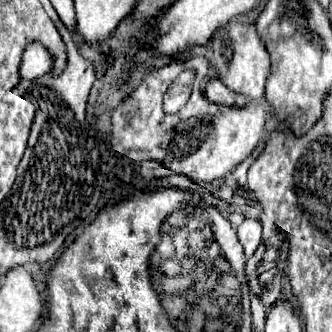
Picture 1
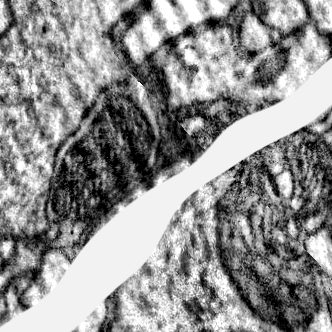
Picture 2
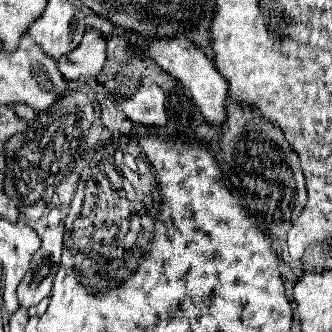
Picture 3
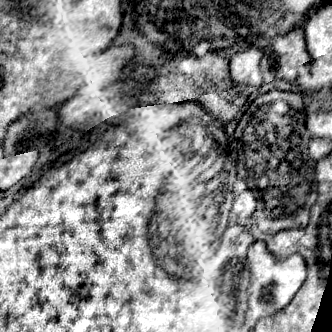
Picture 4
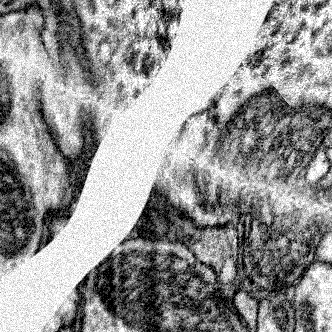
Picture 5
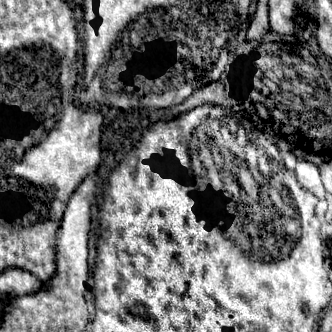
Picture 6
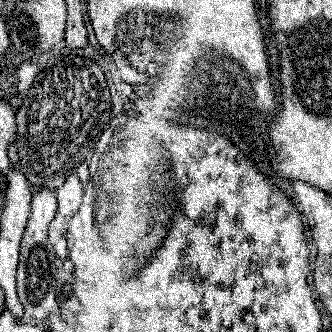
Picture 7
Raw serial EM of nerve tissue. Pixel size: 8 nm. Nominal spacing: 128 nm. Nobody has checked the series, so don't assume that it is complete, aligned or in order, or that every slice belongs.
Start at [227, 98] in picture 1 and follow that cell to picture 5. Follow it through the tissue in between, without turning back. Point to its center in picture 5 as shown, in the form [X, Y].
[248, 308]

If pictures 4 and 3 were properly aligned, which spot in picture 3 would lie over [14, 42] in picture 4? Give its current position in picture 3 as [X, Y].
[318, 107]

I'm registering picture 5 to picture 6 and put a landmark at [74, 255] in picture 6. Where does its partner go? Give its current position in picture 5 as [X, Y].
[48, 43]

